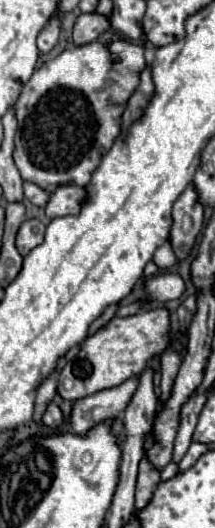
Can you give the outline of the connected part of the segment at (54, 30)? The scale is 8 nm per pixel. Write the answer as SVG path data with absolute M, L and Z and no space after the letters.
M52 17L48 21L48 25L38 35L38 51L40 53L48 53L56 45L58 33L60 33L60 19L58 17Z

